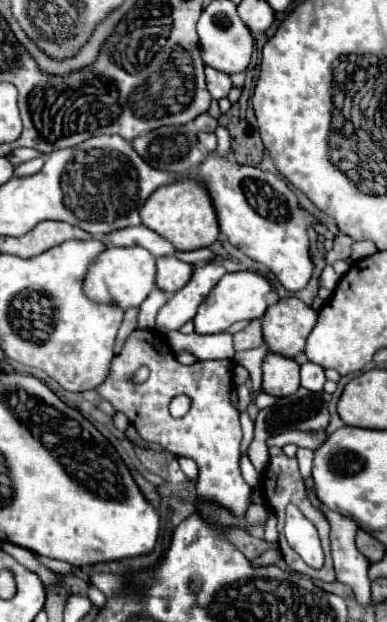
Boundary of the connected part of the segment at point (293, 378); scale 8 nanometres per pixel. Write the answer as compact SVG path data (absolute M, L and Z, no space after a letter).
M269 352L263 360L263 392L283 398L299 388L299 364Z

